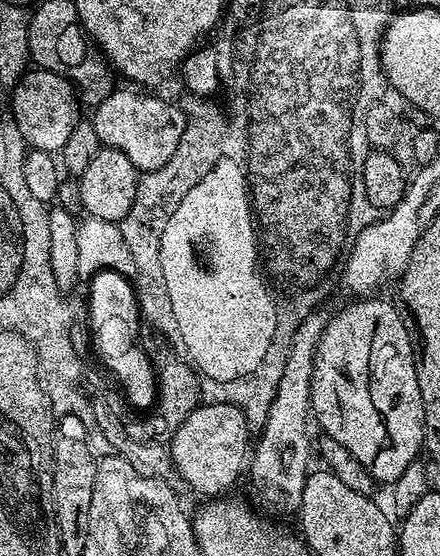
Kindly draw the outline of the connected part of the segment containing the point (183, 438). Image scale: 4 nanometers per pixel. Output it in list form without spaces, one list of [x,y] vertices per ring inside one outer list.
[[[201,404],[196,407],[186,420],[182,420],[180,426],[171,431],[172,442],[170,449],[172,452],[172,463],[176,469],[179,481],[184,481],[186,485],[197,490],[200,494],[206,494],[205,497],[224,496],[229,493],[228,490],[240,478],[240,473],[245,473],[246,463],[250,458],[250,435],[249,420],[247,416],[236,406],[230,404]]]

